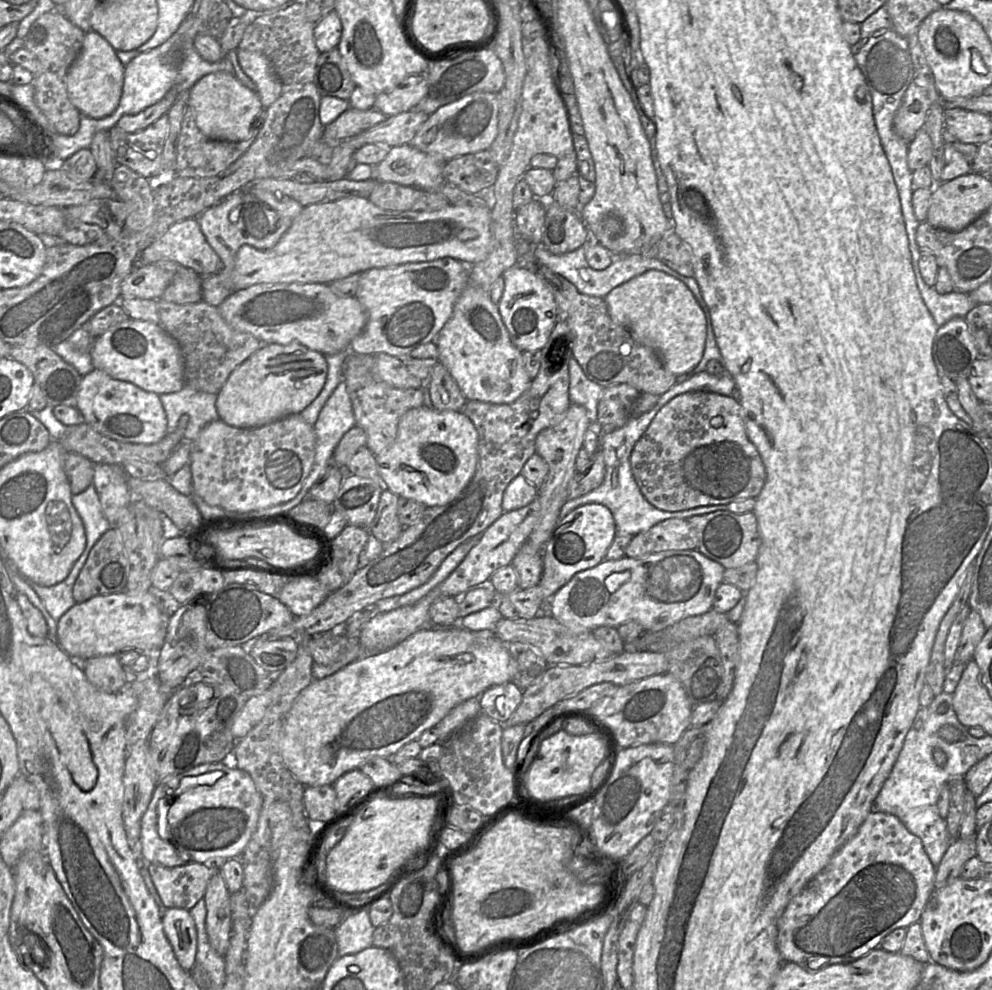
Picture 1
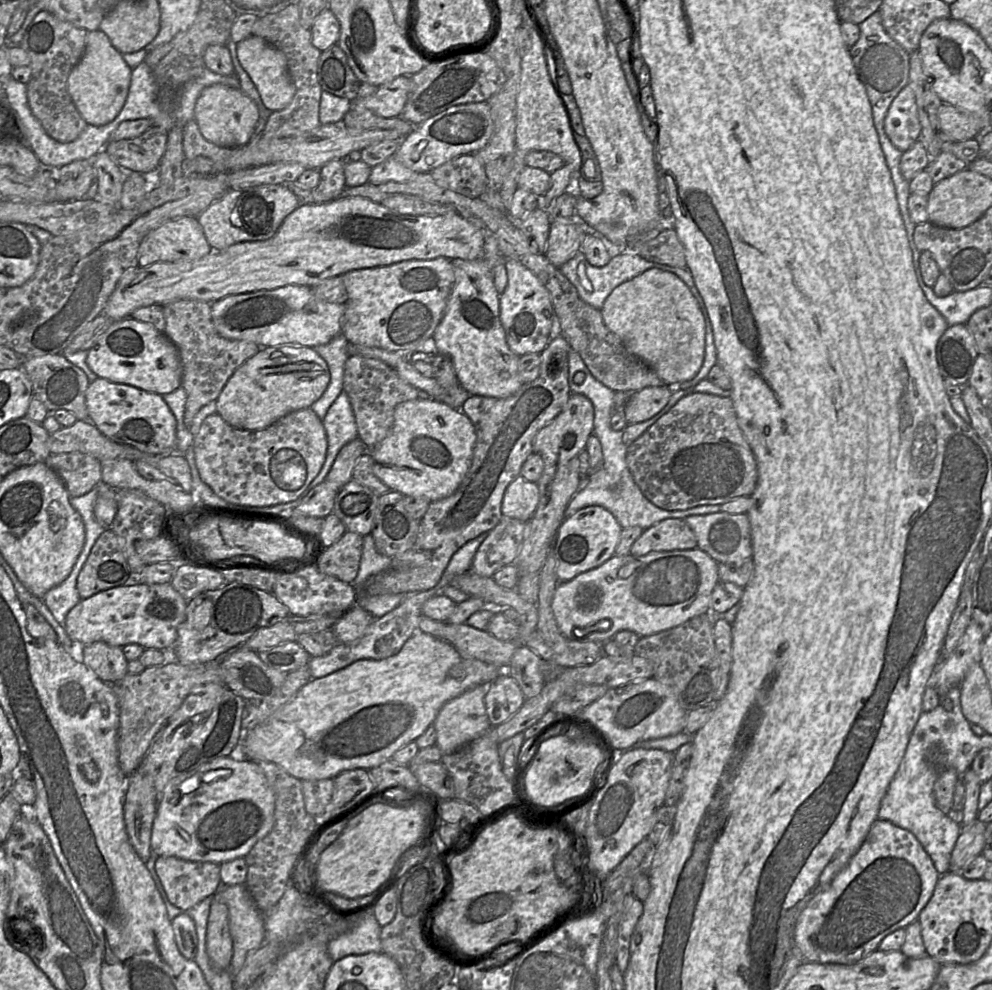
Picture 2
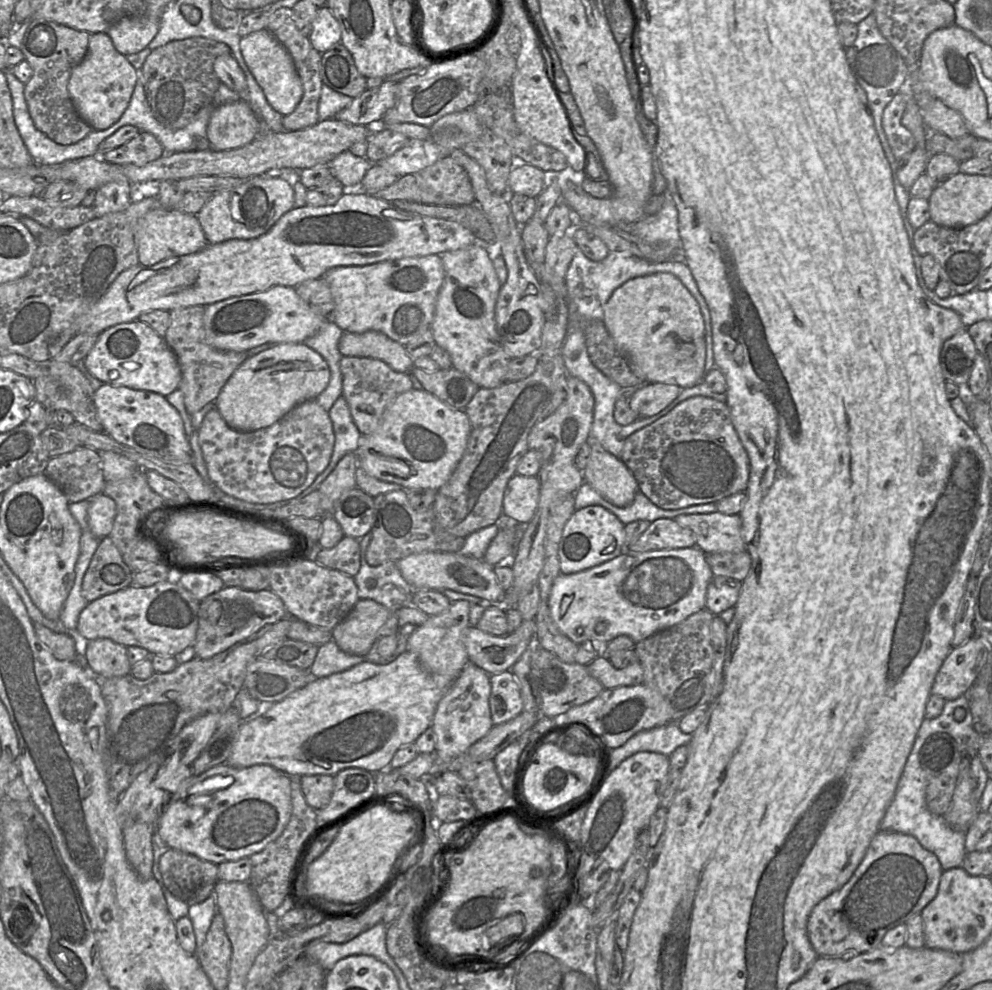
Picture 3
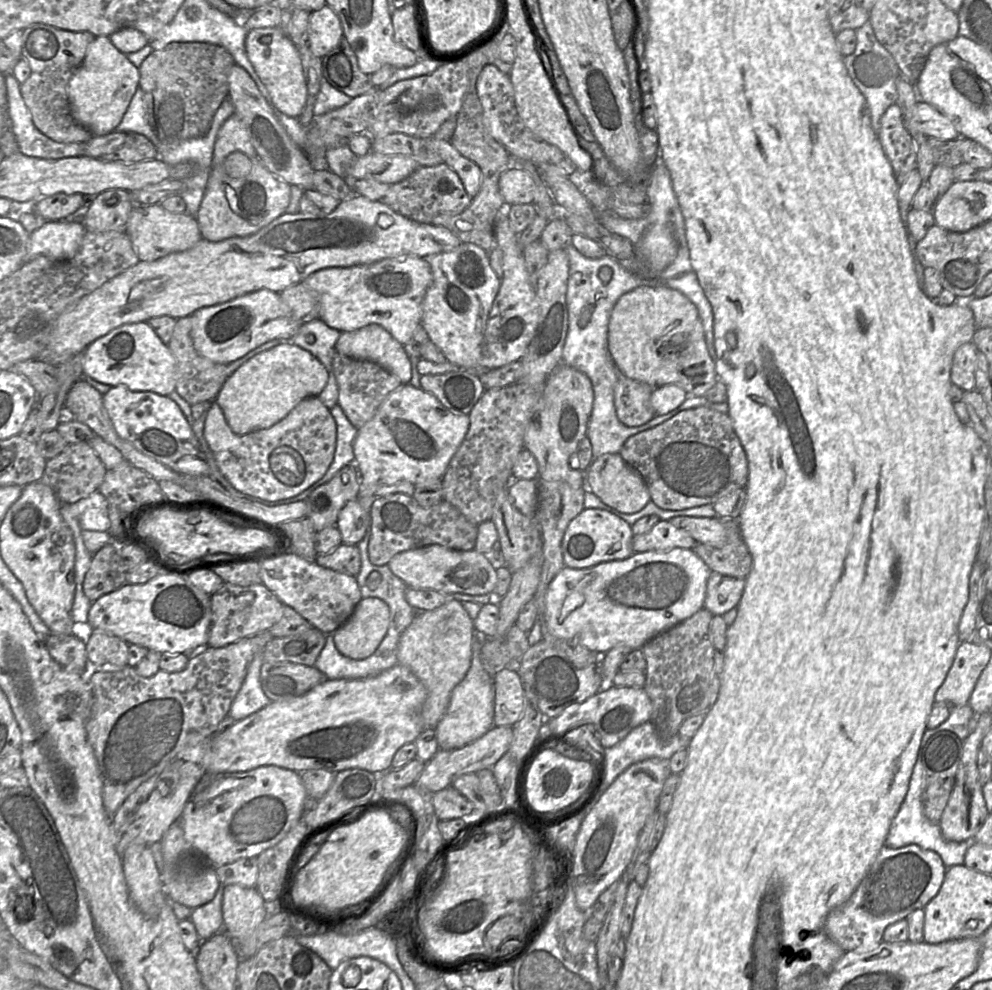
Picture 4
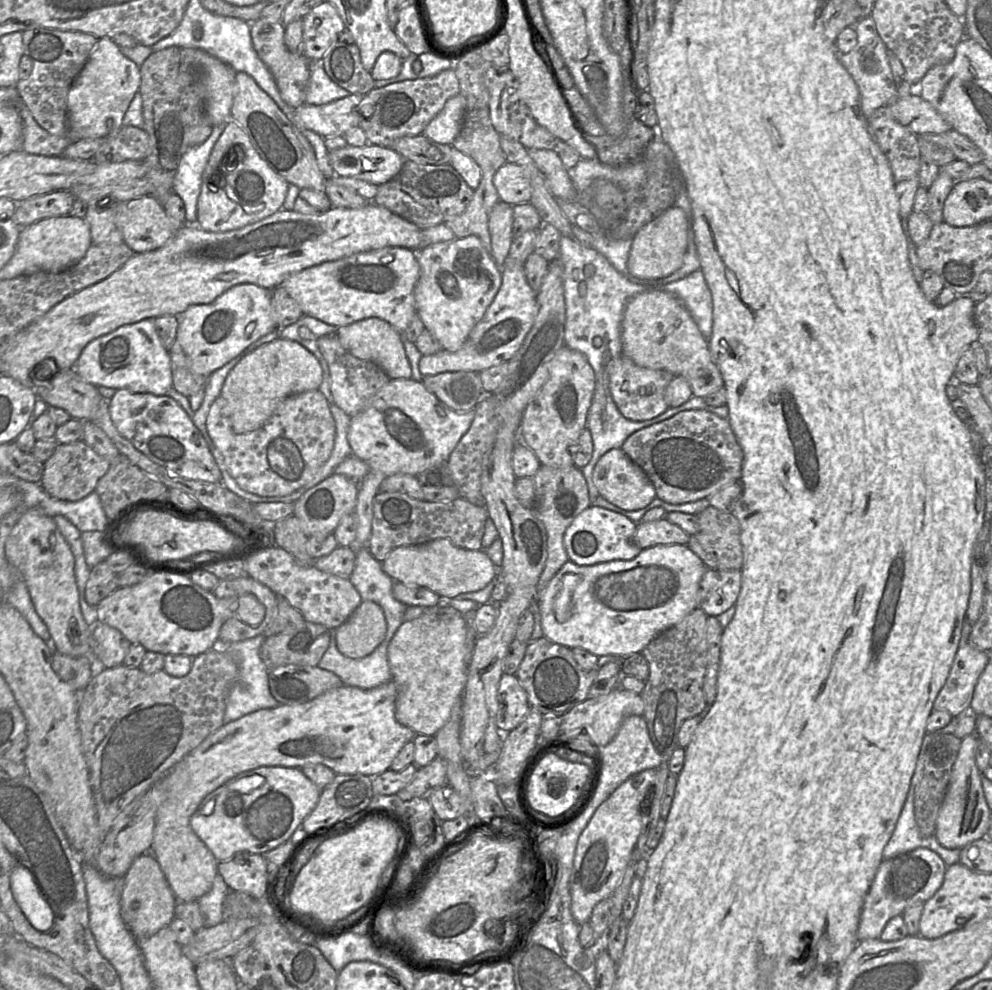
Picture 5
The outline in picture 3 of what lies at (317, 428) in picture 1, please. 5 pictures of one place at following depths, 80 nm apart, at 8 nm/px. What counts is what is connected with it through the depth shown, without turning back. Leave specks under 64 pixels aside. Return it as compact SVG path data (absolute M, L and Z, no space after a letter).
M340 396L331 409L328 411L332 422L334 432L334 447L325 470L317 476L314 482L295 498L282 500L277 503L287 504L300 500L306 495L318 489L319 485L327 478L327 476L336 467L339 460L347 453L357 453L360 445L360 435L358 428L353 422L349 406L343 396Z

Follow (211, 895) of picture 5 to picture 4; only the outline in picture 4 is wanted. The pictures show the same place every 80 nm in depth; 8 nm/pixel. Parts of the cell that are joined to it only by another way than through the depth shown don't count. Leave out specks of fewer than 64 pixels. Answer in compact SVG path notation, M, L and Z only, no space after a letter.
M220 883L215 896L207 903L192 909L190 918L201 941L223 931L222 899L224 885Z

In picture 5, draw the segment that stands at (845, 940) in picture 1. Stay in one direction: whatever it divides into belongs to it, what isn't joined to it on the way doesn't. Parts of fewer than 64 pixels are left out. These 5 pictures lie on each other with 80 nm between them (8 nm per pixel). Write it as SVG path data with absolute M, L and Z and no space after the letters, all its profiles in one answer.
M927 848L883 860L864 899L857 932L859 940L880 938L889 920L902 915L910 906L929 900L941 887L946 868L941 857Z

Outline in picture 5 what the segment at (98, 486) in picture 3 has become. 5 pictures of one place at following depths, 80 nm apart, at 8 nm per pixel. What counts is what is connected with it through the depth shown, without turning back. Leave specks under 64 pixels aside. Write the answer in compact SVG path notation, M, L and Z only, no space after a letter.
M83 440L59 443L51 457L44 462L41 485L54 498L64 501L78 501L95 491L98 481L110 467L110 461L98 455Z

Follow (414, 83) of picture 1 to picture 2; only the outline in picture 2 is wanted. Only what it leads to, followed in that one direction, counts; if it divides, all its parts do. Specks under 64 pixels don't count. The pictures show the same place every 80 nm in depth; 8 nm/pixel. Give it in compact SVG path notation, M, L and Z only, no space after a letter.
M403 75L379 86L373 95L357 98L353 104L363 106L381 117L397 117L402 112L411 91L411 75Z

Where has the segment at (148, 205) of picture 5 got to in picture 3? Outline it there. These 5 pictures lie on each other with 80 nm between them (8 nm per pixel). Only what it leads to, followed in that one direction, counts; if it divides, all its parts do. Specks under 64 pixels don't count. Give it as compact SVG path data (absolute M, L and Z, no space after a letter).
M172 209L147 212L138 220L134 237L139 264L143 266L152 266L168 258L193 254L208 245L197 216Z

